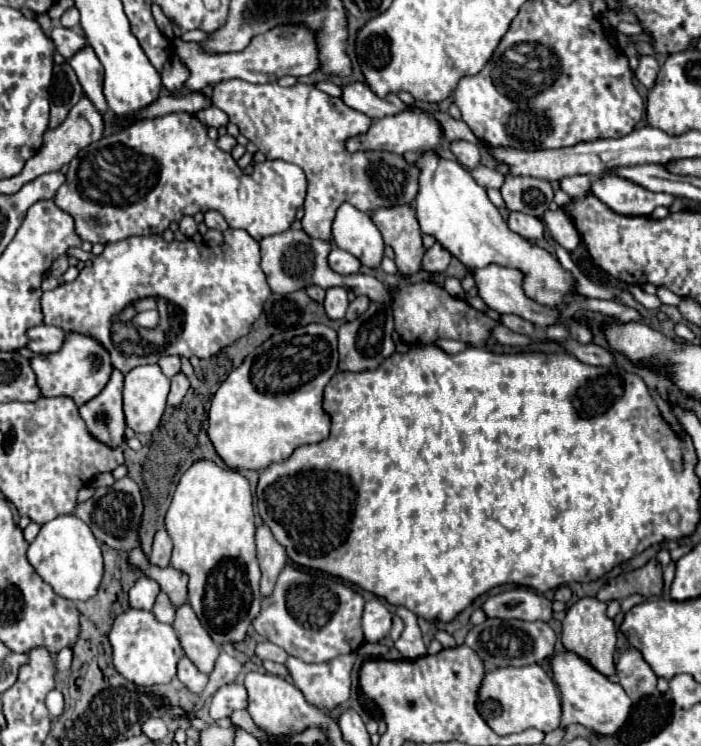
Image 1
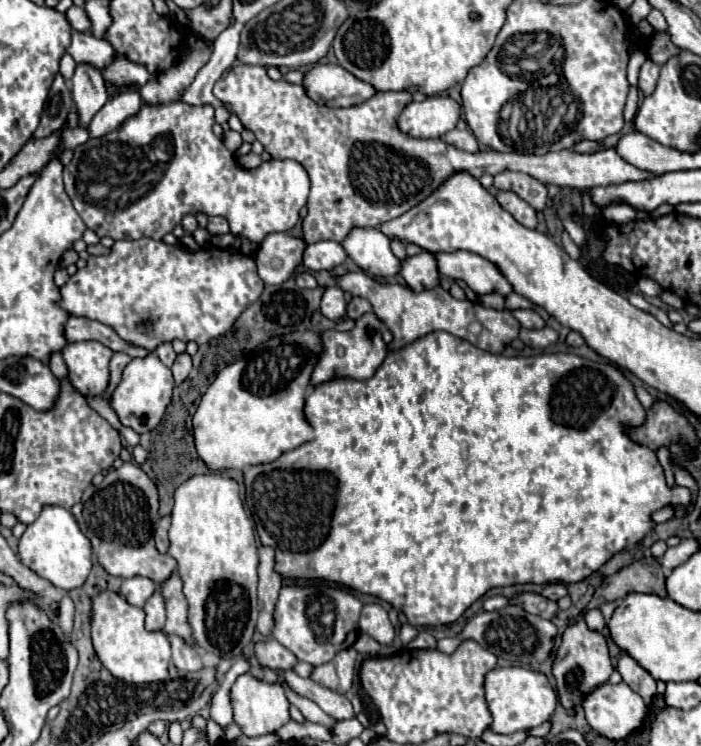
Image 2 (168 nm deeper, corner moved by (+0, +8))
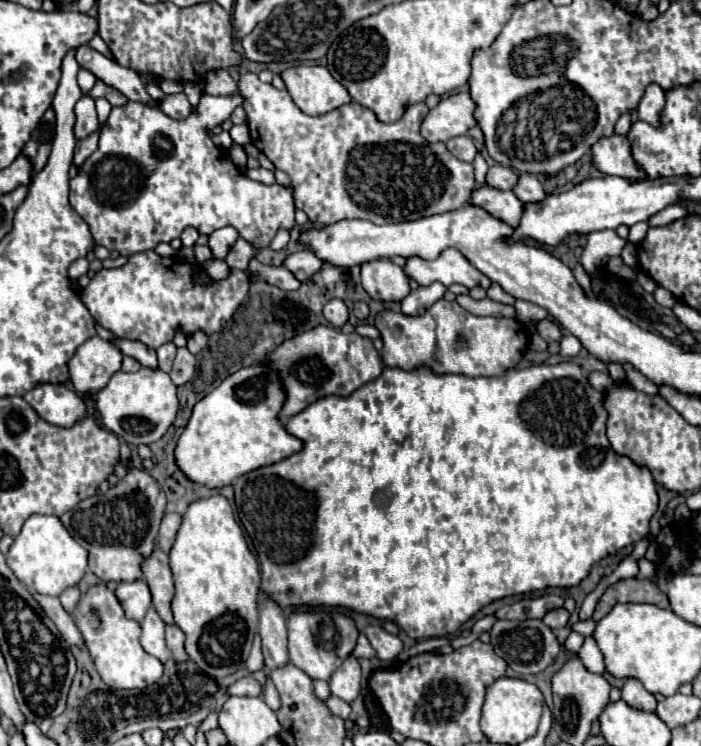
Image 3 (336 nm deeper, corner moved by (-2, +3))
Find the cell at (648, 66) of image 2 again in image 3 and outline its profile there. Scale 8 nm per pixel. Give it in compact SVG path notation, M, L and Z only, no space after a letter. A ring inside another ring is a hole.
M649 84L645 90L645 96L637 106L637 118L659 128L659 114L663 106L665 106L665 92L657 84Z

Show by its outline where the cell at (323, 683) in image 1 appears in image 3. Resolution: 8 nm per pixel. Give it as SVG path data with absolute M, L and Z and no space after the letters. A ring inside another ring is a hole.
M349 656L329 680L331 694L353 702L361 692L361 666L355 656Z

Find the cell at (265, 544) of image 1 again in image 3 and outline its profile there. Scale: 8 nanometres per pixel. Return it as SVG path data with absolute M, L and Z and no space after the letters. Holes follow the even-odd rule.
M267 596L259 600L259 634L263 638L265 668L283 668L287 656L287 624L281 608Z

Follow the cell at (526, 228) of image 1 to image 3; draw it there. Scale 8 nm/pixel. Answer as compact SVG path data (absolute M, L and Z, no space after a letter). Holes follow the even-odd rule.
M481 186L473 190L473 196L469 200L473 206L485 208L493 218L509 224L509 226L519 226L521 214L523 214L523 202L515 198L513 192L503 192L491 186Z

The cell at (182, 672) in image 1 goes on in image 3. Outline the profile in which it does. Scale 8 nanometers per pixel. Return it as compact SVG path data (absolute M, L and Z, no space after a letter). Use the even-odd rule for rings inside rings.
M165 624L165 632L167 632L167 648L171 650L173 658L175 658L177 662L189 660L189 656L185 654L185 648L183 648L185 634L181 632L181 628L177 628L175 624Z

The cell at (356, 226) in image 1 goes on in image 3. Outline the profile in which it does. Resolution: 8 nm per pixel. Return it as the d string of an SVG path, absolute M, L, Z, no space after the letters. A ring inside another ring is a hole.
M385 258L361 266L361 284L365 292L379 302L401 302L411 292L403 268Z

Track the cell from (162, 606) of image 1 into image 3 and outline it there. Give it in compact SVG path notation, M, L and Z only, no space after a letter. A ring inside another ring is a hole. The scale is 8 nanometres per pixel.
M149 608L147 616L141 622L141 628L143 628L141 634L143 650L165 664L171 658L171 652L165 646L165 622L157 616L155 608Z

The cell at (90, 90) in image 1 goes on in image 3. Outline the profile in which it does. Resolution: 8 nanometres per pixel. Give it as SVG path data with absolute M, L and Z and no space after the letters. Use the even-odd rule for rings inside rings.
M85 94L75 106L75 128L73 128L75 138L83 140L85 136L93 134L97 128L99 128L99 122L97 122L97 112L95 112L95 102L93 98Z

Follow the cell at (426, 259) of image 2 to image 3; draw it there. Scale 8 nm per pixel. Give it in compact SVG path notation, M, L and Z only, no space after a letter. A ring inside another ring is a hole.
M435 282L431 286L419 286L401 302L401 312L407 316L419 316L429 306L433 306L437 300L441 300L445 292L447 288L441 282Z

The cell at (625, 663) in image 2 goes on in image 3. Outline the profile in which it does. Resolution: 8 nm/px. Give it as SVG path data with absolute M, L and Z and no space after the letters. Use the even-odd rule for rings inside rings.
M629 678L621 690L621 700L625 700L625 704L629 704L631 708L637 710L645 710L645 712L653 712L657 706L657 700L651 692L647 692L643 688L643 684L635 678Z

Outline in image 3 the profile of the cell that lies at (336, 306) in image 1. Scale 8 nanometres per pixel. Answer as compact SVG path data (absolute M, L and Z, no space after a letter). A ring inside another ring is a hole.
M331 300L325 304L323 308L323 316L333 324L333 326L343 326L349 318L349 312L347 312L347 306L343 304L343 300Z

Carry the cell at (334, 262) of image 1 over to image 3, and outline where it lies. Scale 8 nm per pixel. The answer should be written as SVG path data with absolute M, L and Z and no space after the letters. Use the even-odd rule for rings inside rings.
M301 250L301 252L287 256L281 262L281 266L285 266L299 282L303 282L303 280L311 278L323 266L323 262L311 250Z

